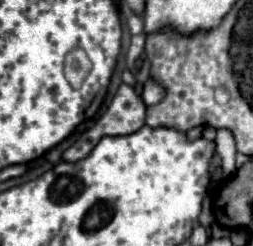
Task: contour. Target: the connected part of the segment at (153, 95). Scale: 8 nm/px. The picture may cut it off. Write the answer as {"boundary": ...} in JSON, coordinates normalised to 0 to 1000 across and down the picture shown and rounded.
{"boundary":[[[585,321],[585,329],[569,337],[569,370],[561,370],[569,419],[577,419],[577,427],[609,427],[609,419],[640,411],[640,394],[648,394],[648,354],[625,346],[609,321]]]}

